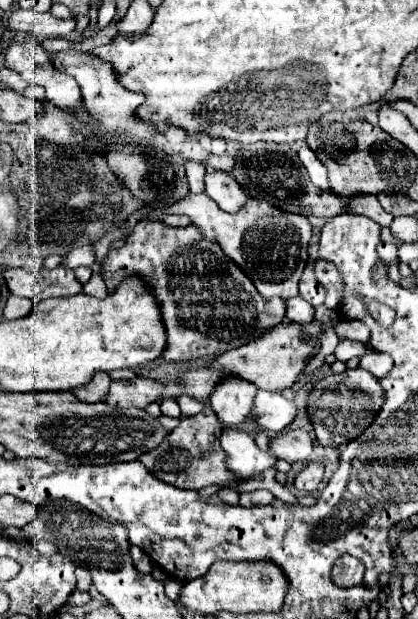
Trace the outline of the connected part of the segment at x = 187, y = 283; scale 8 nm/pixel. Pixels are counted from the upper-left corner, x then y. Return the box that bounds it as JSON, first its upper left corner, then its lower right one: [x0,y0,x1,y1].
[101,221,285,363]

